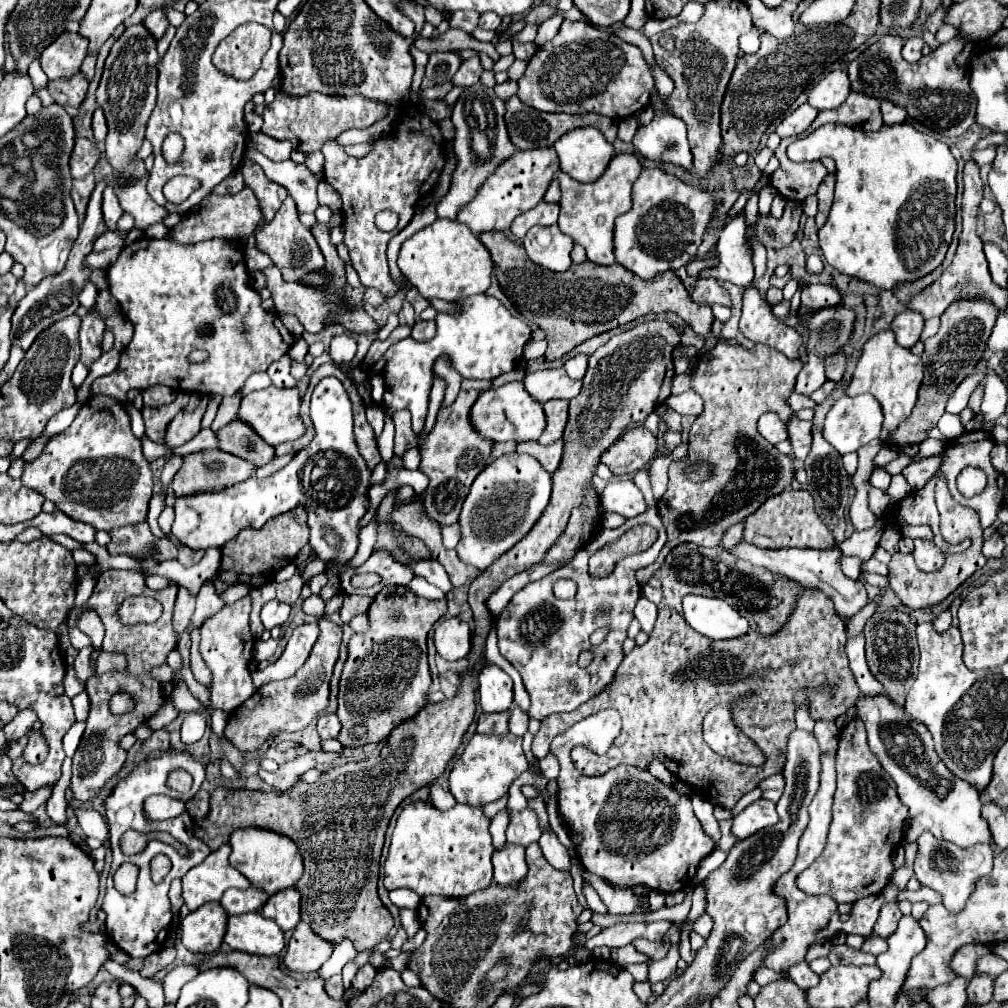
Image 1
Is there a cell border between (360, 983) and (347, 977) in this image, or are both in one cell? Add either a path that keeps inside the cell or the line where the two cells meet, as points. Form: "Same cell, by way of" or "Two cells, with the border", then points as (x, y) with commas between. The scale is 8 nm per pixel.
Two cells, with the border (352, 987), (353, 978), (355, 978), (357, 972), (369, 962)

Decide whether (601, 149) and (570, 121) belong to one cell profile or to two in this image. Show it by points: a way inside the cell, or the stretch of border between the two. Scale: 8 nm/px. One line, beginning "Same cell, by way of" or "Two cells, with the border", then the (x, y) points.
Two cells, with the border (553, 147), (555, 142), (565, 132), (587, 126), (600, 130), (601, 134), (605, 136), (605, 140), (613, 144)

